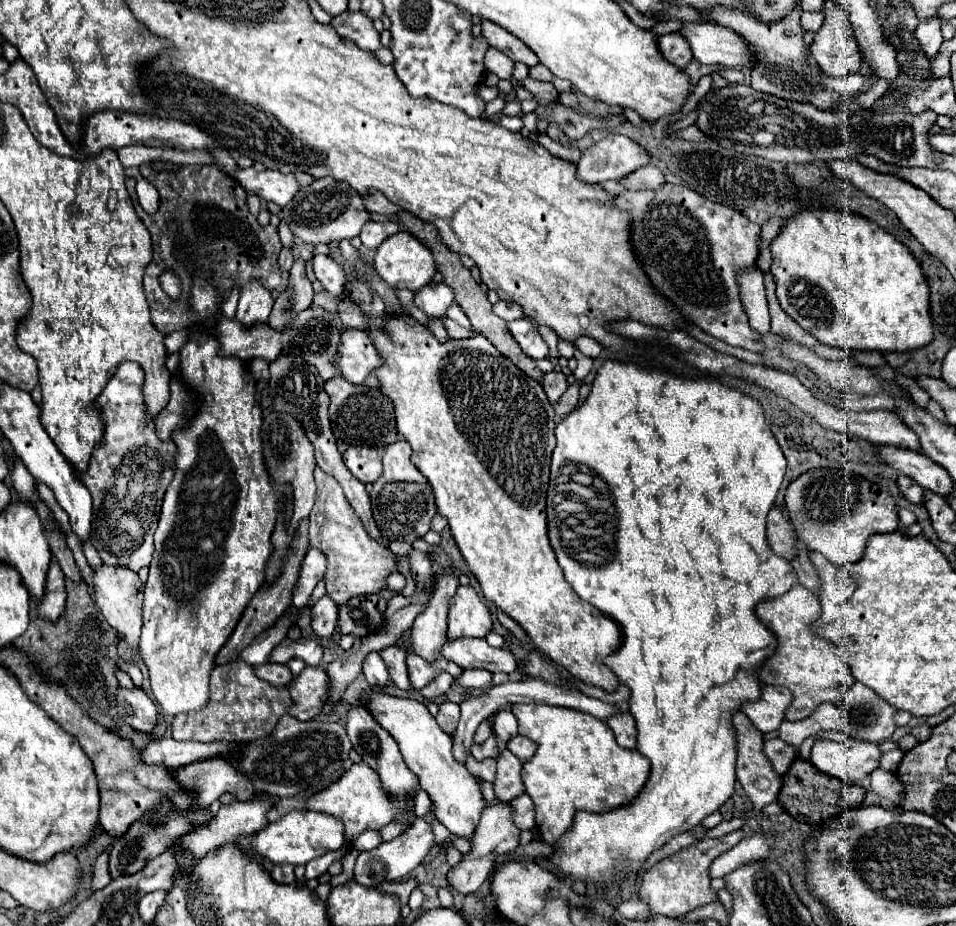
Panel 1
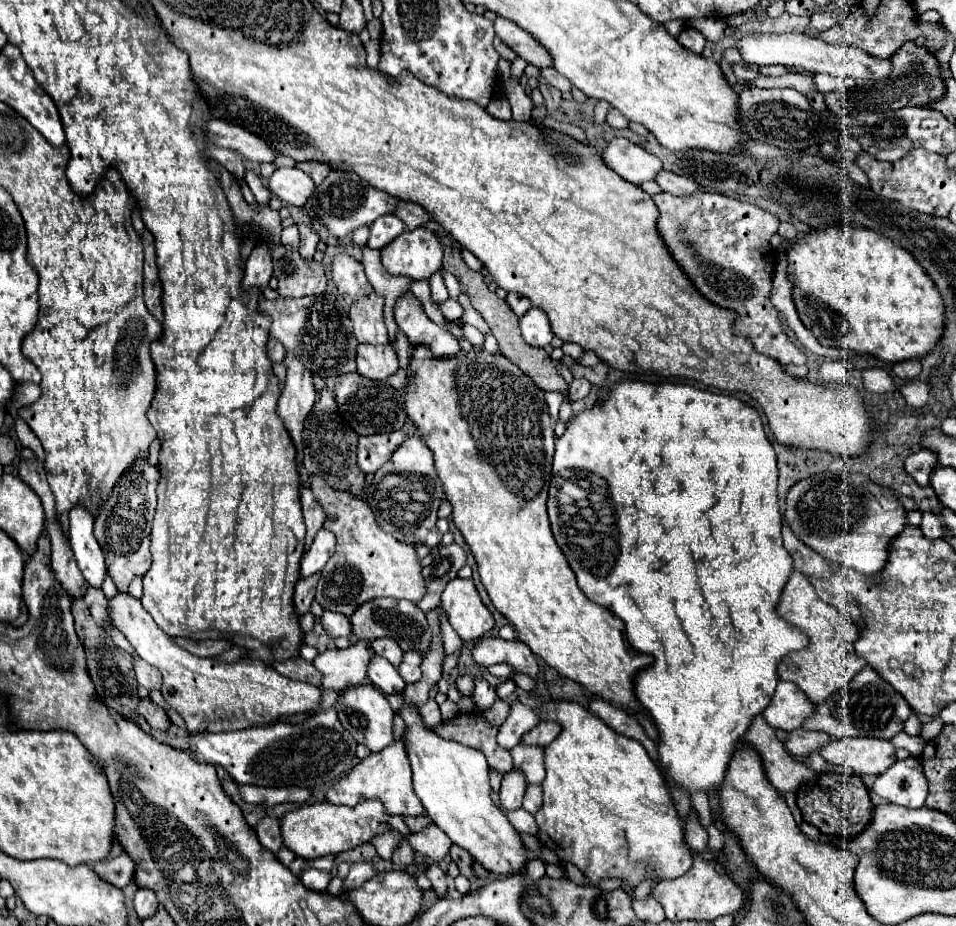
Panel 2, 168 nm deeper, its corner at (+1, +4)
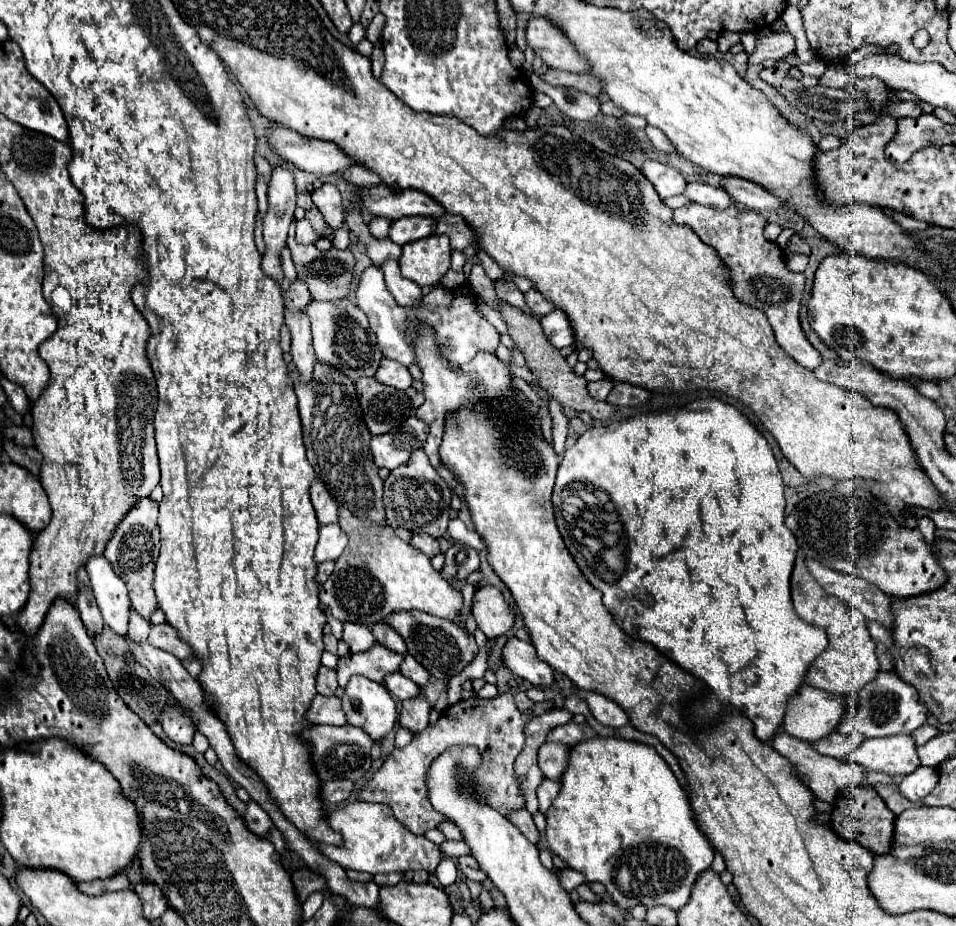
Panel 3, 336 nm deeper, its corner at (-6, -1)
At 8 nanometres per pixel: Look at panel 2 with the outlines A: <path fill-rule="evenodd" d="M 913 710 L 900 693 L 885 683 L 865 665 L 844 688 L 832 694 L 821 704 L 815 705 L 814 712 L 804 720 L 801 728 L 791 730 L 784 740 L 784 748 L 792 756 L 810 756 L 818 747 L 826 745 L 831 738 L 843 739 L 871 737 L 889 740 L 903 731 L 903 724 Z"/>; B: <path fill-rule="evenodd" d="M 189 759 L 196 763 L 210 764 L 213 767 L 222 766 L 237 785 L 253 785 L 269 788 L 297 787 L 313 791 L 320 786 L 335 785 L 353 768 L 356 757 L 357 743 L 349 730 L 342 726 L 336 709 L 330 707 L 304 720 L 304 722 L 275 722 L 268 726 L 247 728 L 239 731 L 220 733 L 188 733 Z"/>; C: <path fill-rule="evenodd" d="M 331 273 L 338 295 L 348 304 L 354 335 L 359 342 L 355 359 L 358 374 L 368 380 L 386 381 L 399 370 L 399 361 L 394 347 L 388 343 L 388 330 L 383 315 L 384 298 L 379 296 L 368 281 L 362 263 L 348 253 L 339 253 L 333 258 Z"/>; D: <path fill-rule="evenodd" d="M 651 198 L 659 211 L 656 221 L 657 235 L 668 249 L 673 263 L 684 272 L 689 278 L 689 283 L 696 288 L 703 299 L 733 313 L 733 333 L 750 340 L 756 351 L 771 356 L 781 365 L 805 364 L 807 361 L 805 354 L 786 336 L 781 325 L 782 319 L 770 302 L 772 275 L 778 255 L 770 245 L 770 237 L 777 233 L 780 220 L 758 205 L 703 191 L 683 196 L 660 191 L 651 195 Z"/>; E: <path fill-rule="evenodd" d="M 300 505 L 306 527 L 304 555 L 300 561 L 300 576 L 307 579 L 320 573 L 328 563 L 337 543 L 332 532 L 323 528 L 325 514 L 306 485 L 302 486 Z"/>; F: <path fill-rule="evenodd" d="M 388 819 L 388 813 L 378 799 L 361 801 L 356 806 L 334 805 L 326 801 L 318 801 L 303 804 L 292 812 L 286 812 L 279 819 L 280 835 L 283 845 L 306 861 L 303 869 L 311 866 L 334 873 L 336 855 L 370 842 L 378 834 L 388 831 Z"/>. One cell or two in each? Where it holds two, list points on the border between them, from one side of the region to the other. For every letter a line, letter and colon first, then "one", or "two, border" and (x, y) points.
A: two, border (801, 728), (822, 731), (831, 737)
B: one
C: two, border (359, 343), (373, 344), (387, 343)
D: one
E: two, border (322, 528), (315, 534), (308, 549), (304, 552)
F: two, border (335, 855), (321, 855), (306, 861)

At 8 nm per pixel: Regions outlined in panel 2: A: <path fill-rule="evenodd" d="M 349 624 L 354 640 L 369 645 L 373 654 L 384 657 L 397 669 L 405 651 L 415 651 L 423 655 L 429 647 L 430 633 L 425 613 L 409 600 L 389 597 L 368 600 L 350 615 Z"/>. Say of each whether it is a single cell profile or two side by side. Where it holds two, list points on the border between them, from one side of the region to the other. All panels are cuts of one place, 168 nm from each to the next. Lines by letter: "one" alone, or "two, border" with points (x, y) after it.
A: two, border (368, 644), (374, 639), (388, 636), (404, 651)

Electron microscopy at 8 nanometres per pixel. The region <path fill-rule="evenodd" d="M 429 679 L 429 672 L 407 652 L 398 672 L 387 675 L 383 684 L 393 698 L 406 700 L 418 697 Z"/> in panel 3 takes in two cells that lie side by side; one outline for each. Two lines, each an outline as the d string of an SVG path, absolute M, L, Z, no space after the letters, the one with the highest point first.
M410 653L405 654L405 659L402 661L402 664L398 670L398 673L401 673L411 681L417 683L419 688L425 686L430 679L429 672L423 668L423 665L420 665L415 657L412 657Z
M398 672L387 675L383 684L389 690L389 694L398 700L412 699L412 697L418 697L421 694L417 683Z

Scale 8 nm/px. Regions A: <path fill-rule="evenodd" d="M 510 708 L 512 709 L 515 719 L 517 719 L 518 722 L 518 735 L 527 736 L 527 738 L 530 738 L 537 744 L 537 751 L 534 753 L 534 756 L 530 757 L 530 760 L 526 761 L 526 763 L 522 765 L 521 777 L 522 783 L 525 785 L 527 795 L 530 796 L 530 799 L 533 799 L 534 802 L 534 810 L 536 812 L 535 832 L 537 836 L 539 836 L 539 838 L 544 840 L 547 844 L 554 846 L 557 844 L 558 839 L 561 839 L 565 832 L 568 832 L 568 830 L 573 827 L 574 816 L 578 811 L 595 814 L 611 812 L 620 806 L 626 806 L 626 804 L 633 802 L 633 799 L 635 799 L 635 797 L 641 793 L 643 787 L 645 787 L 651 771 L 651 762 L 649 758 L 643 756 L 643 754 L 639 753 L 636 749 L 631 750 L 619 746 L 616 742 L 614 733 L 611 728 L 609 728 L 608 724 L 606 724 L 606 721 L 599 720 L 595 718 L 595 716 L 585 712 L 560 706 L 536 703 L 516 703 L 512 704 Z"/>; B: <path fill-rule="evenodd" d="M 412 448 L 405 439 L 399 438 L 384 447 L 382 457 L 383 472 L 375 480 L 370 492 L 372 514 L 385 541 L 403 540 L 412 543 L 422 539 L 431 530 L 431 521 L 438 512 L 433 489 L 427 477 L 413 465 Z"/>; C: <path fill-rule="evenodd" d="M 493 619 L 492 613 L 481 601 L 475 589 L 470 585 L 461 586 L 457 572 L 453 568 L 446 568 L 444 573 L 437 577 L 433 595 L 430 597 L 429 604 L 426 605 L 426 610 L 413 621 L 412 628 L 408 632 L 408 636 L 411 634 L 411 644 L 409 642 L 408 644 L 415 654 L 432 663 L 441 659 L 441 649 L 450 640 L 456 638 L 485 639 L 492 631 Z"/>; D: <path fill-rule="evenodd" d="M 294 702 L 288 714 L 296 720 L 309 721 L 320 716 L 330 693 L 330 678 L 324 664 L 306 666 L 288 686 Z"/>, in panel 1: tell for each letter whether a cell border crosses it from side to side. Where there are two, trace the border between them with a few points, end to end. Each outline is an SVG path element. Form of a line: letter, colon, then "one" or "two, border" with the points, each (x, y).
A: one
B: one
C: two, border (460, 585), (449, 600), (447, 627), (445, 629), (449, 640)
D: one

